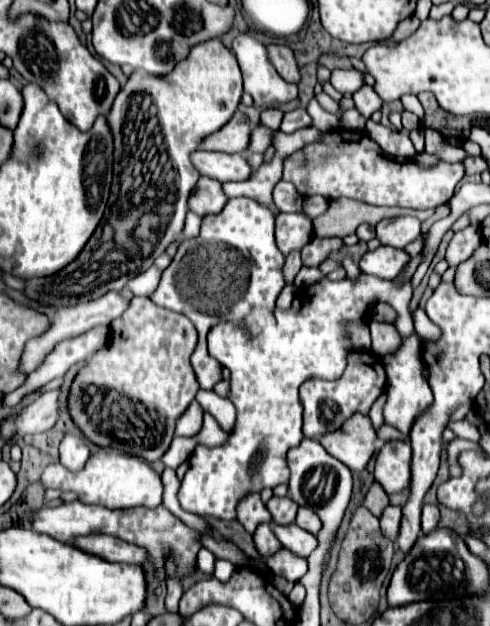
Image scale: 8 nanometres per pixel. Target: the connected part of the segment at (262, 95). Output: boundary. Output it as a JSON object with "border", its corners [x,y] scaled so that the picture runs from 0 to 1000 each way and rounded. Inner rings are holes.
{"border":[[[506,50],[490,53],[473,69],[473,85],[486,94],[498,145],[514,152],[518,168],[555,171],[604,158],[604,136],[580,133],[543,88],[543,75]]]}

